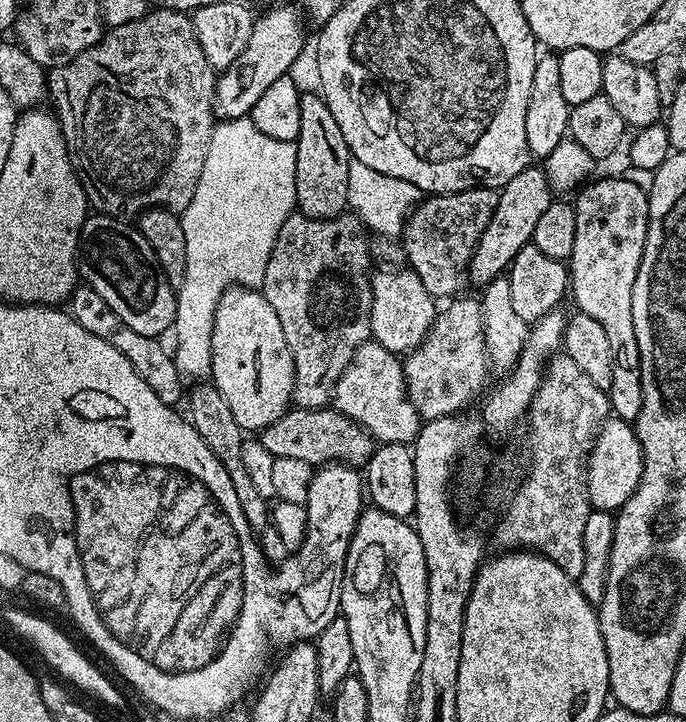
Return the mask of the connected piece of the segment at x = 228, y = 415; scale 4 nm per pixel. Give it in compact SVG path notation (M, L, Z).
M200 382L193 388L196 389L193 392L191 389L186 396L189 408L187 411L190 413L192 424L198 430L198 434L202 434L202 442L206 442L210 450L214 450L218 462L226 466L226 474L230 474L230 482L234 482L234 491L238 494L238 506L242 506L242 514L246 514L246 522L251 526L253 533L259 534L270 525L270 500L269 497L258 494L258 489L254 486L245 463L242 462L242 442L246 439L245 433L238 426L238 422L234 422L234 413L230 411L230 405L227 404L226 398L222 398L215 384Z

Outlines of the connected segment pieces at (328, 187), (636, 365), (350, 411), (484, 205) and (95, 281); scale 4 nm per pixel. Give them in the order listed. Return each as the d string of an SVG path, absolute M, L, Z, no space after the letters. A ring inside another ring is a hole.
M301 91L300 113L302 122L298 126L298 134L294 141L296 208L303 216L329 220L341 215L348 208L352 151L346 146L346 138L342 138L342 129L338 126L334 114L330 114L330 106L326 106L319 91Z
M623 178L595 180L585 183L574 196L576 225L574 250L570 257L570 296L576 299L575 307L596 319L610 338L610 350L614 350L614 382L606 391L611 415L617 420L635 422L642 406L642 370L638 338L634 338L632 295L634 278L638 278L638 266L642 262L642 250L648 233L648 193Z
M371 338L358 346L342 378L338 378L332 391L332 404L342 414L361 424L371 434L373 441L380 444L411 445L420 433L422 421L408 397L401 357L388 352L386 346Z
M471 188L465 192L429 195L412 209L402 233L402 246L408 255L407 267L422 278L422 286L426 286L433 298L452 298L459 293L456 291L460 288L460 276L462 280L462 274L467 273L472 251L482 238L499 201L497 189Z
M92 214L84 221L80 228L80 242L76 245L76 266L78 276L83 283L88 284L98 295L118 314L118 318L130 330L138 330L138 334L146 334L157 338L163 337L163 332L173 327L176 322L176 294L177 289L172 287L166 274L160 269L158 258L146 242L146 238L140 232L139 227L130 225L123 219L103 214Z

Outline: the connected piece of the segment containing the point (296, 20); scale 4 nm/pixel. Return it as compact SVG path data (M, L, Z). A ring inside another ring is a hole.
M295 3L280 4L269 10L265 16L257 15L248 34L246 50L228 68L216 77L216 97L212 99L212 111L220 120L242 118L251 113L254 102L278 78L289 75L292 63L304 48L305 17Z

